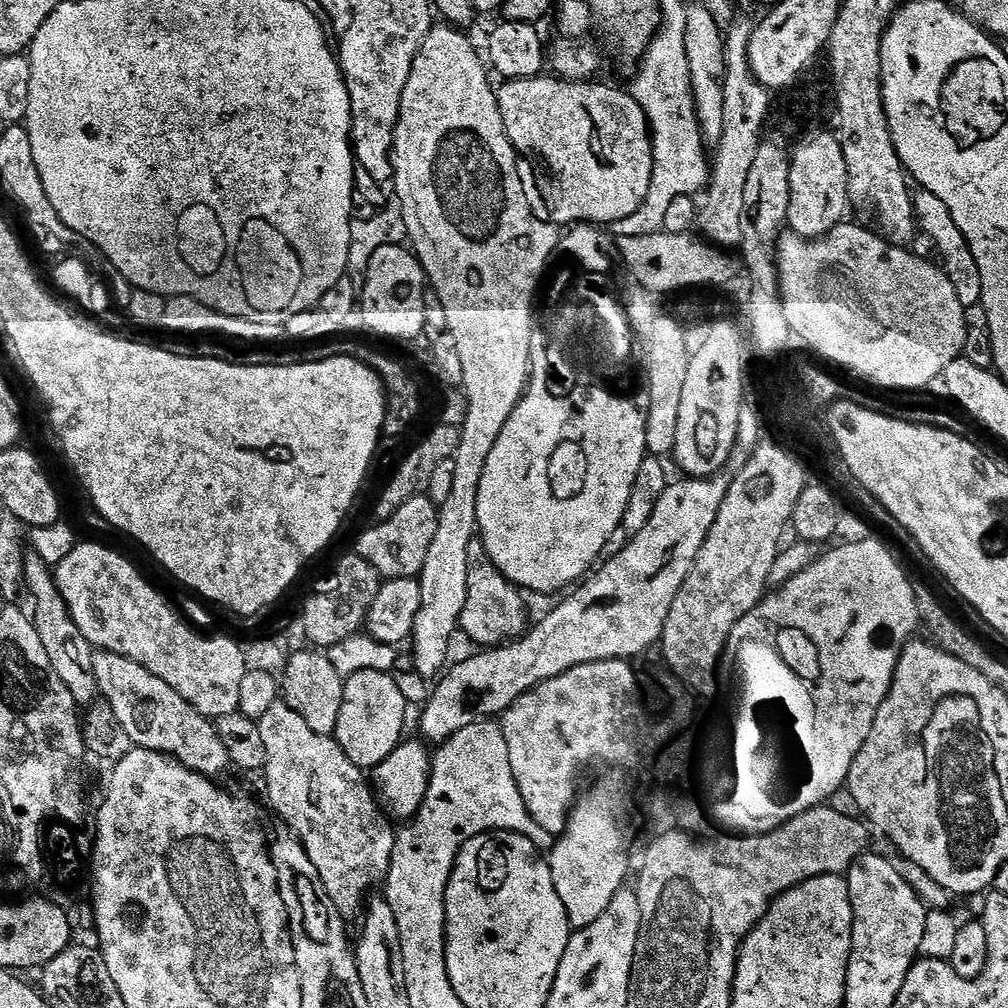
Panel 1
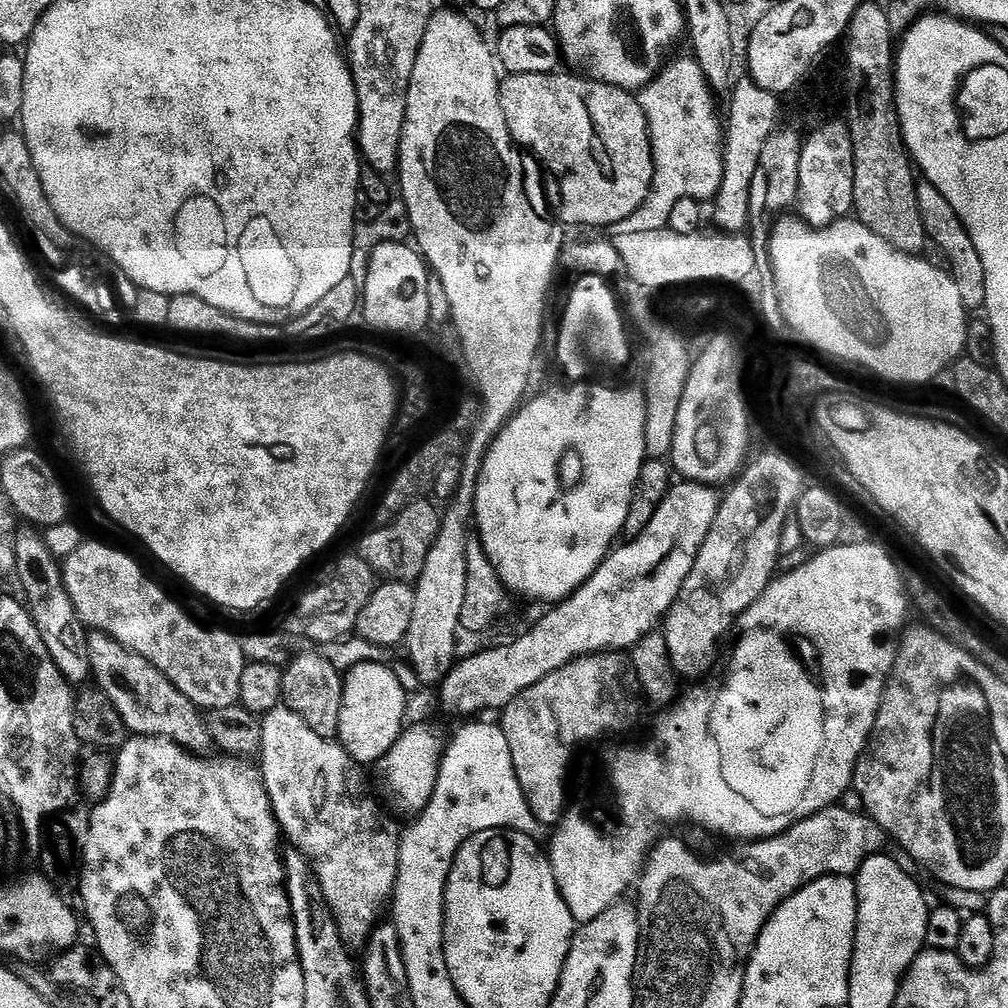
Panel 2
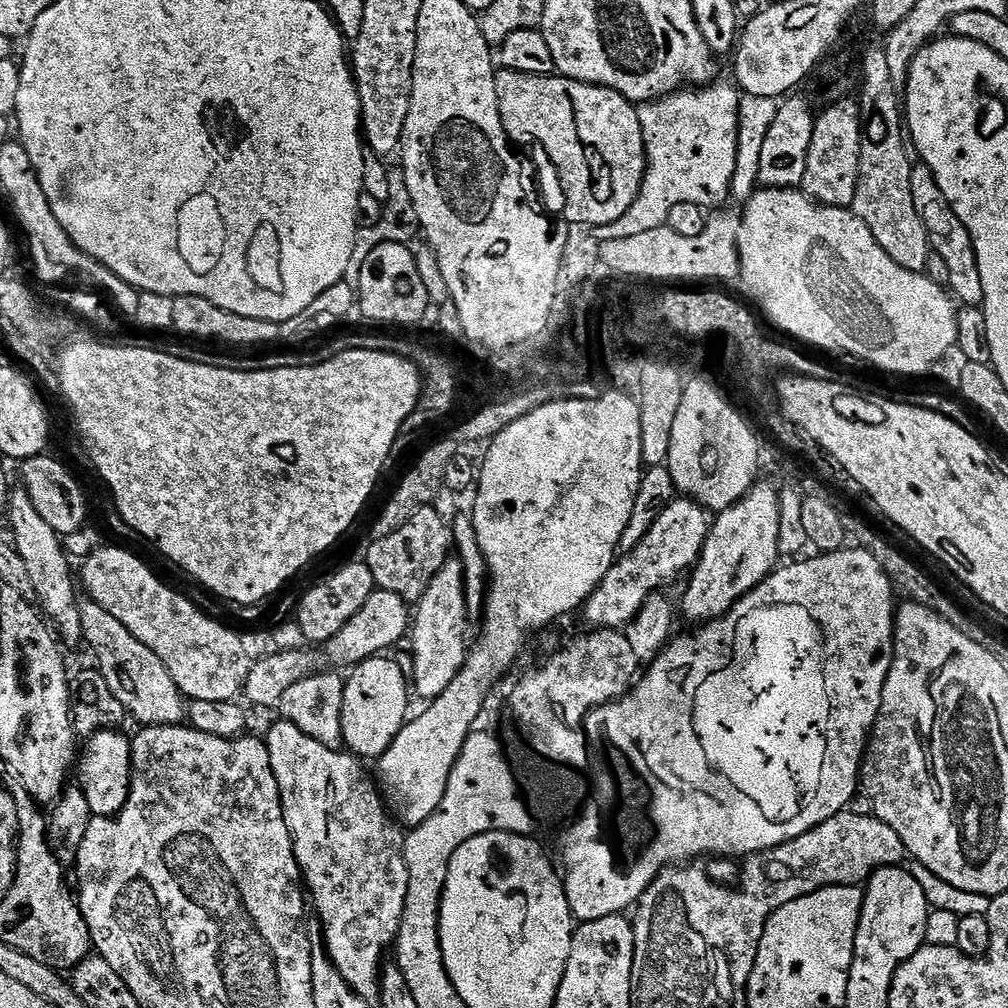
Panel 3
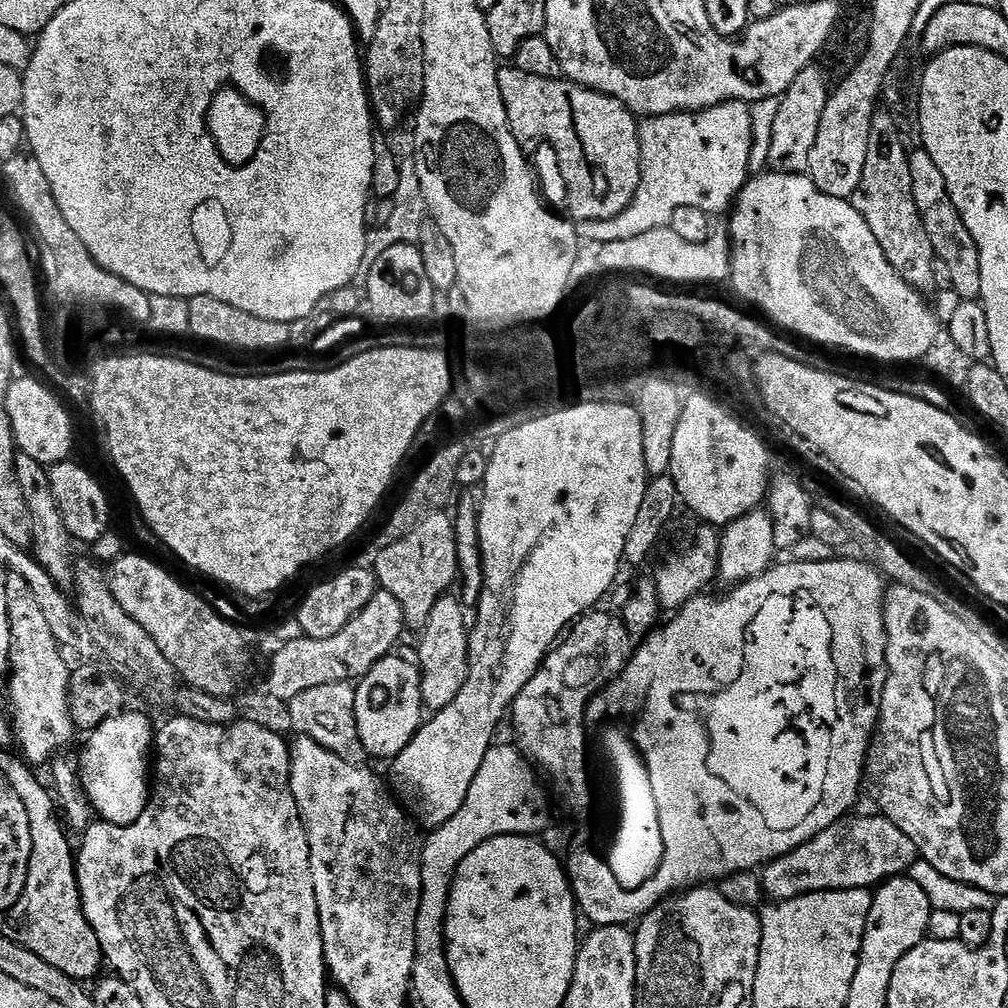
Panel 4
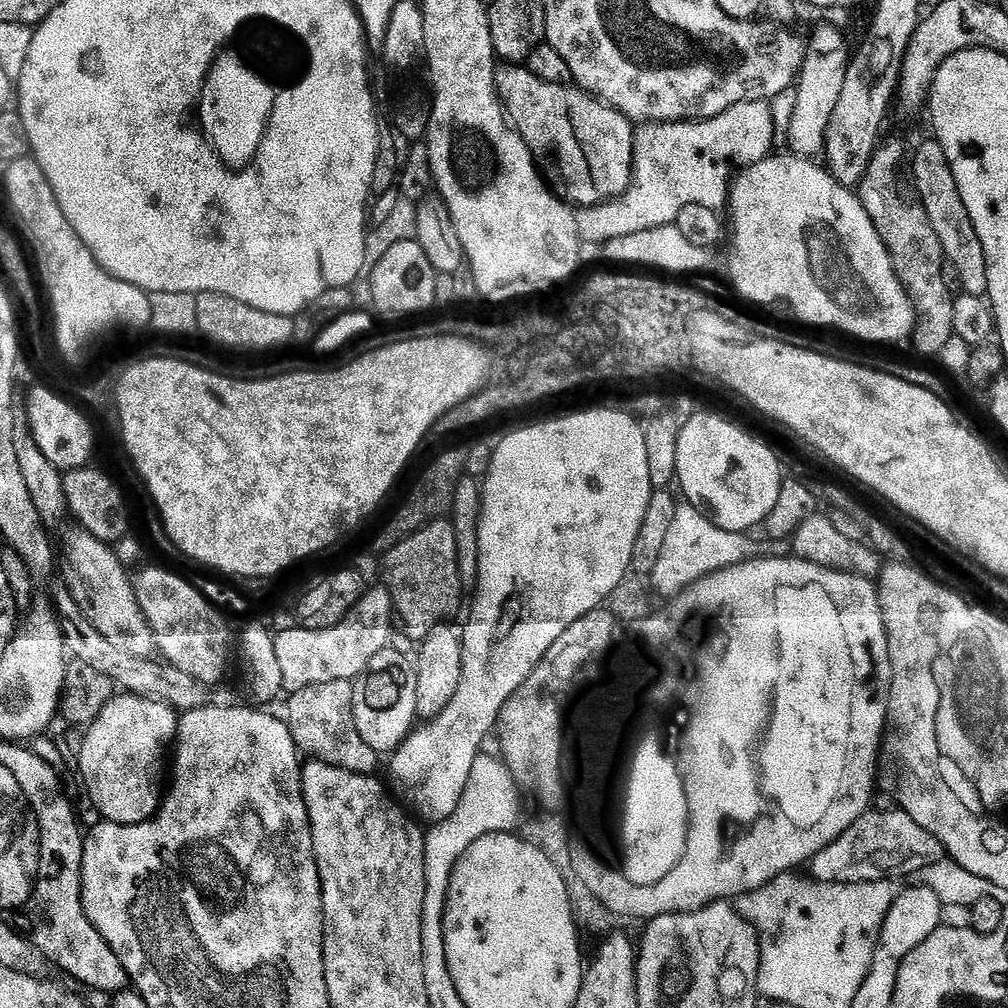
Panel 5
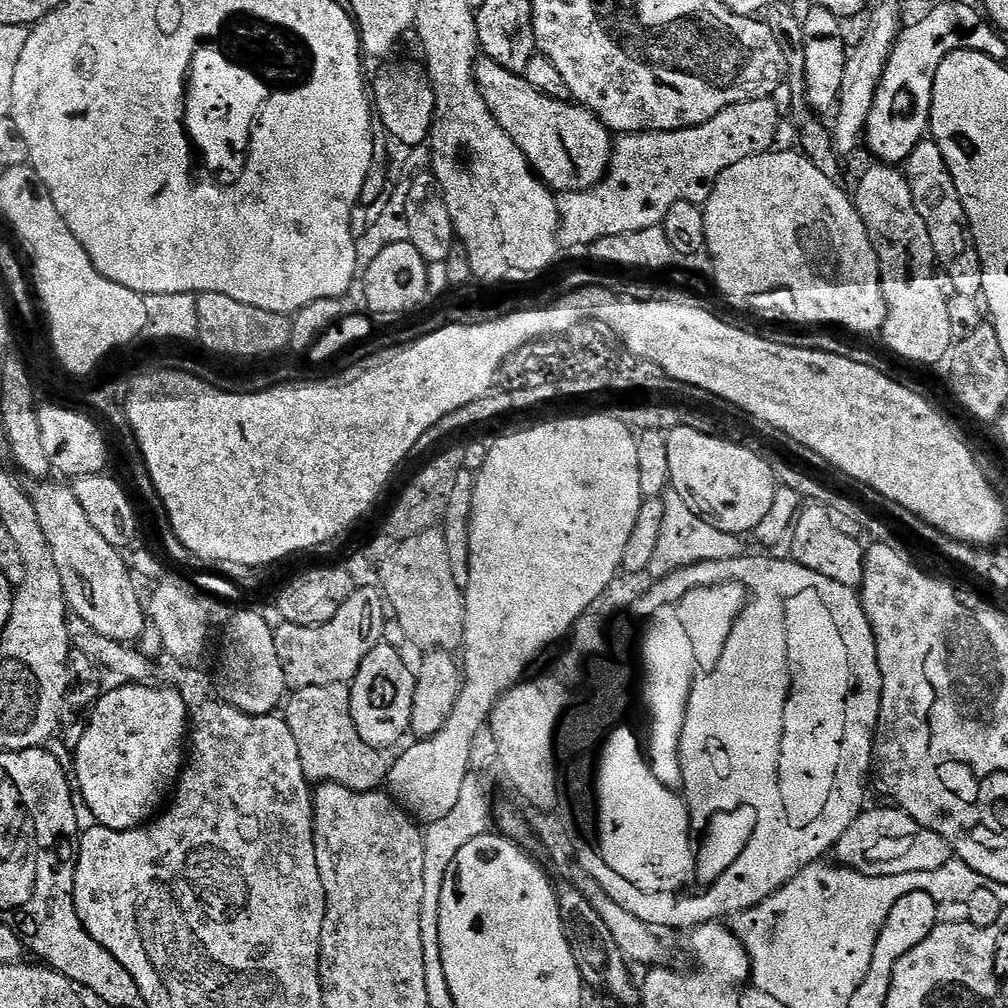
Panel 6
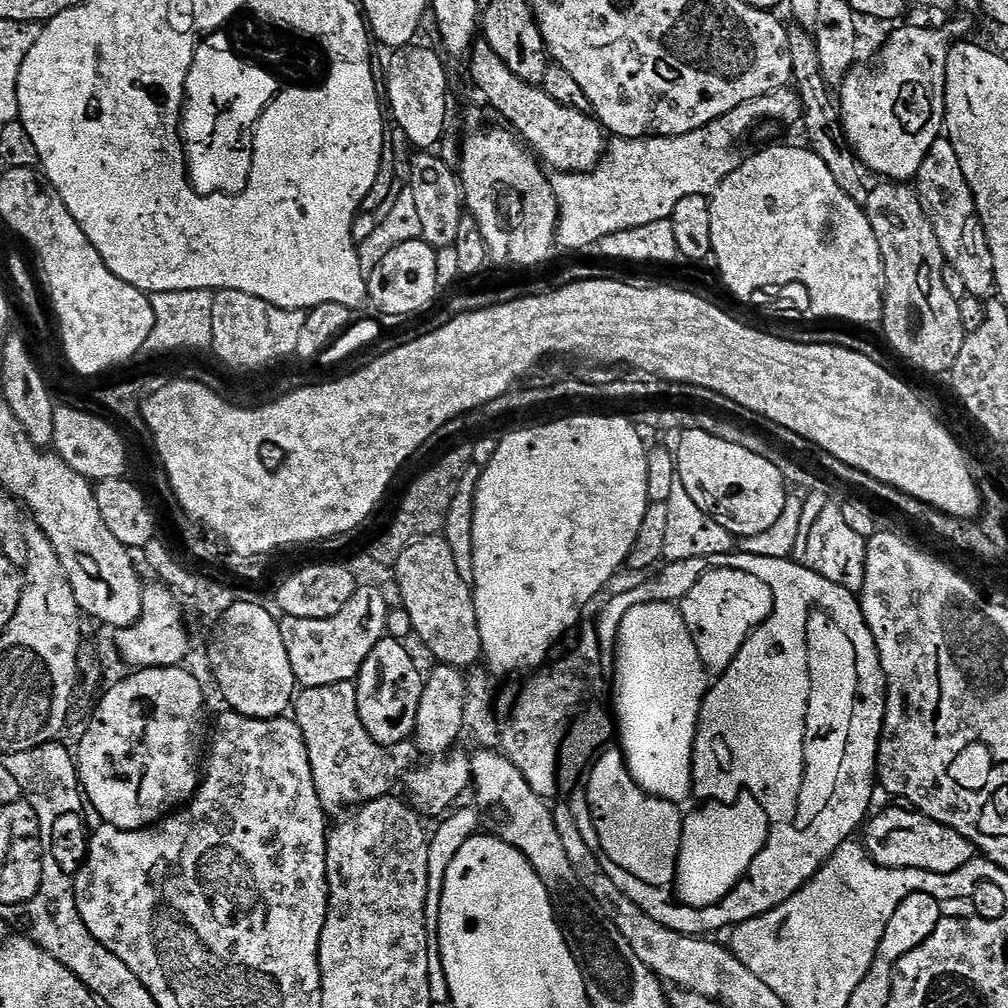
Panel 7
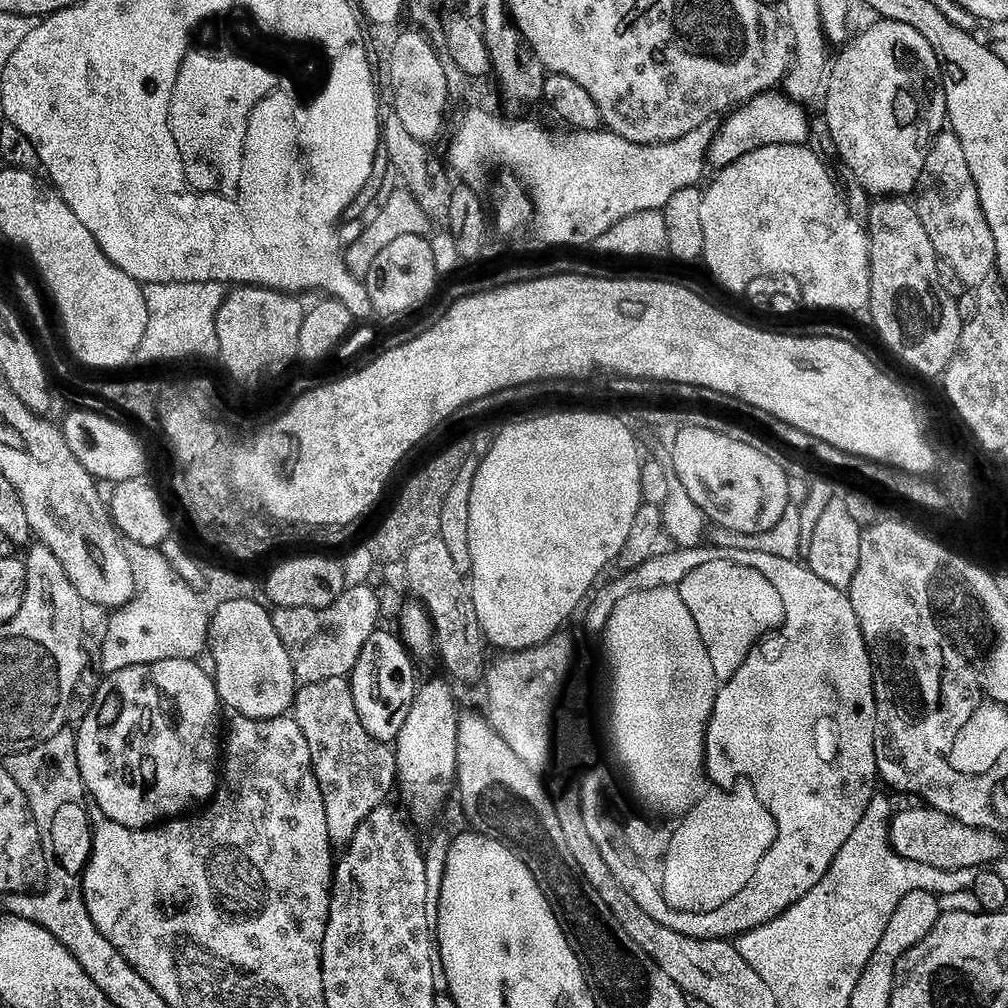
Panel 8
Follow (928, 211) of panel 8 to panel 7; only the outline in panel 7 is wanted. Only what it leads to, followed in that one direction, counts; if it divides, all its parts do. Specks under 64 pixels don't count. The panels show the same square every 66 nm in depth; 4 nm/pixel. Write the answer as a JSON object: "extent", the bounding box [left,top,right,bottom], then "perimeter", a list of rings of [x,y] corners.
{"extent":[914,138,996,297],"perimeter":[[[941,138],[934,142],[934,146],[930,146],[919,174],[914,177],[914,188],[932,222],[932,229],[936,231],[936,241],[940,244],[943,259],[952,263],[965,293],[969,297],[987,297],[987,292],[993,291],[996,282],[994,258],[976,210],[976,199],[972,197],[970,186],[962,174],[960,159],[951,140]]]}

